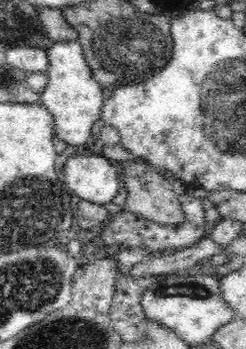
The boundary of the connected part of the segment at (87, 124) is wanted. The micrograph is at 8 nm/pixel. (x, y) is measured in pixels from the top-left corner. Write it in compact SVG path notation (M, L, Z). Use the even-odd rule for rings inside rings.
M78 40L56 42L48 49L52 67L48 74L49 83L42 100L55 118L57 136L68 145L84 150L94 138L94 126L103 120L107 94L94 77L91 65L84 57L84 43Z

